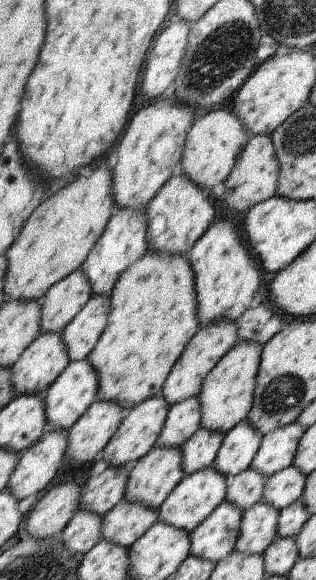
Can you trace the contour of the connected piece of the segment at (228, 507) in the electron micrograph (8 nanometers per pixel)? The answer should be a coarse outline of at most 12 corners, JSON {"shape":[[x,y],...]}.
{"shape":[[222,501],[190,534],[190,554],[235,551],[243,512]]}

